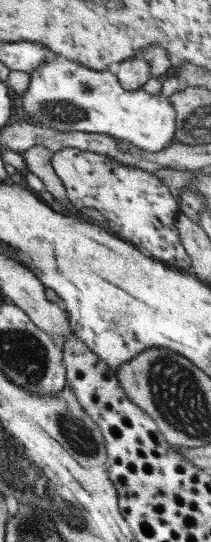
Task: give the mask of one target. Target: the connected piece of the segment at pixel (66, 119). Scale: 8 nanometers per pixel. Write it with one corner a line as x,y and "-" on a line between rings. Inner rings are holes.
56,55
32,70
30,80
20,107
28,122
57,131
111,135
151,153
167,150
175,142
177,117
171,100
143,88
127,91
108,69
93,70

